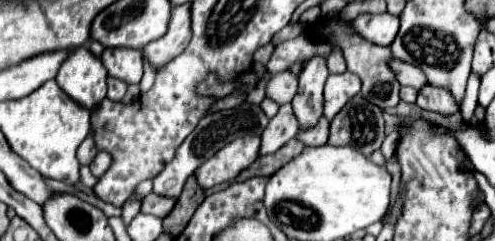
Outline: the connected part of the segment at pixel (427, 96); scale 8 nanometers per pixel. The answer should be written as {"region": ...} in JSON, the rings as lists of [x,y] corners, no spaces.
{"region":[[[425,85],[419,91],[417,105],[425,111],[435,111],[441,115],[453,115],[457,111],[455,99],[451,99],[451,93],[447,89],[439,89],[433,85]]]}

